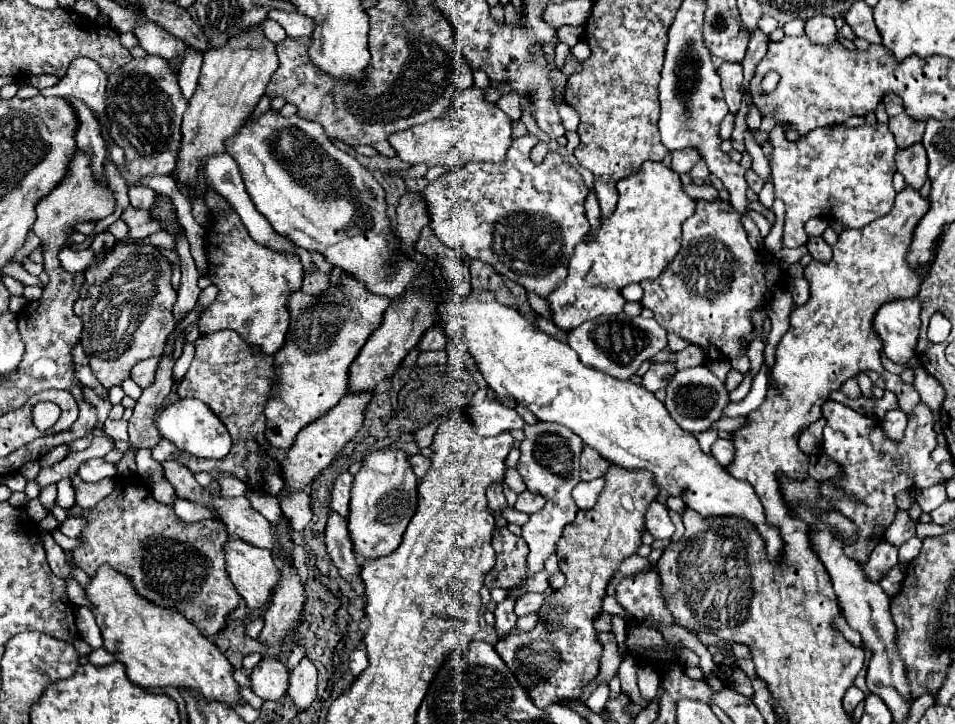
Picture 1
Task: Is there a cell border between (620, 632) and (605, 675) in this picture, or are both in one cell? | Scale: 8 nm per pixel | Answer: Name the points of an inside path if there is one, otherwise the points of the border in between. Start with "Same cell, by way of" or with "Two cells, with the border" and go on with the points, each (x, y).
Two cells, with the border (613, 631), (615, 634), (616, 642), (619, 646), (619, 650), (621, 650), (621, 654), (624, 659)

